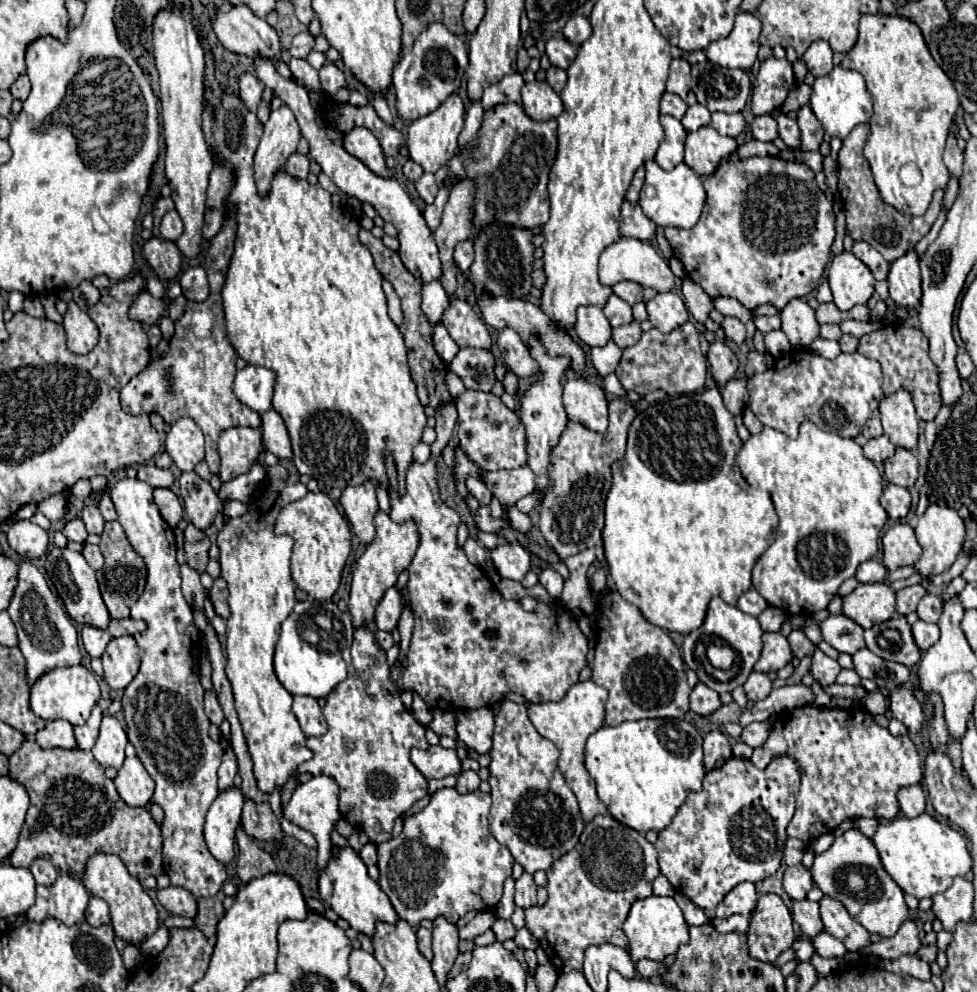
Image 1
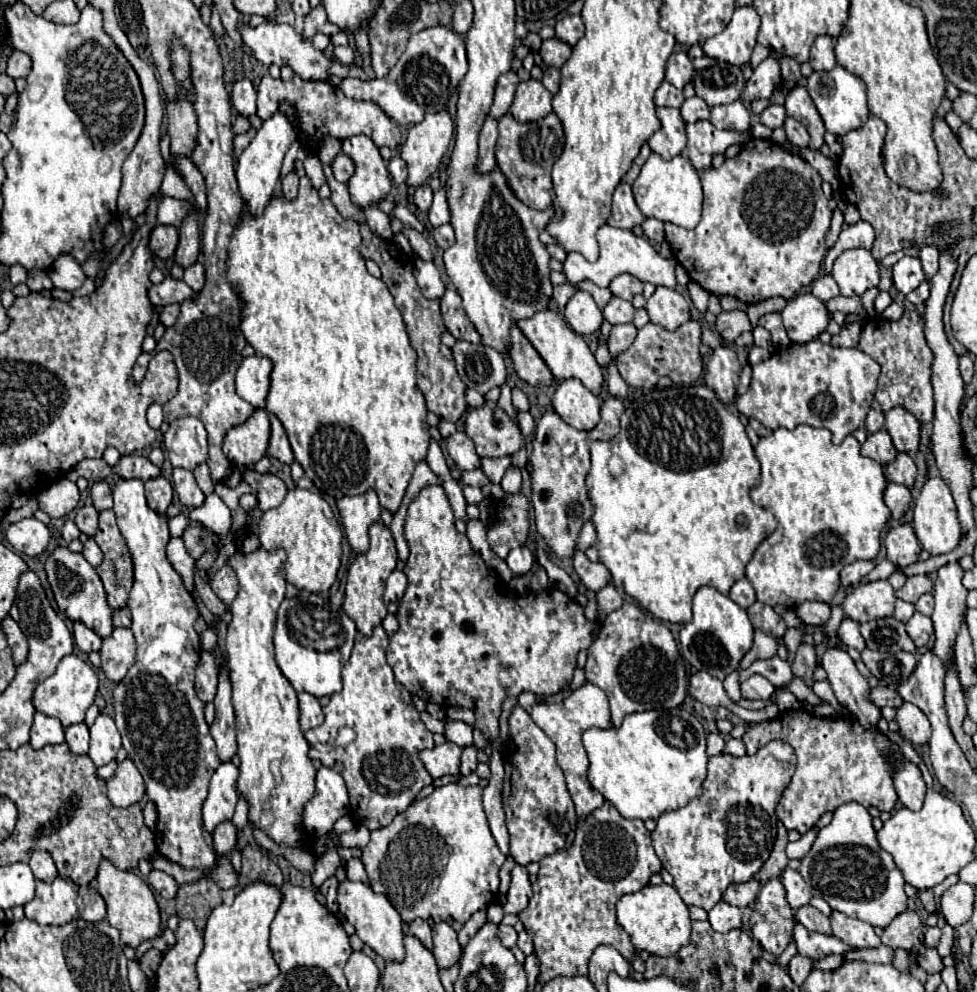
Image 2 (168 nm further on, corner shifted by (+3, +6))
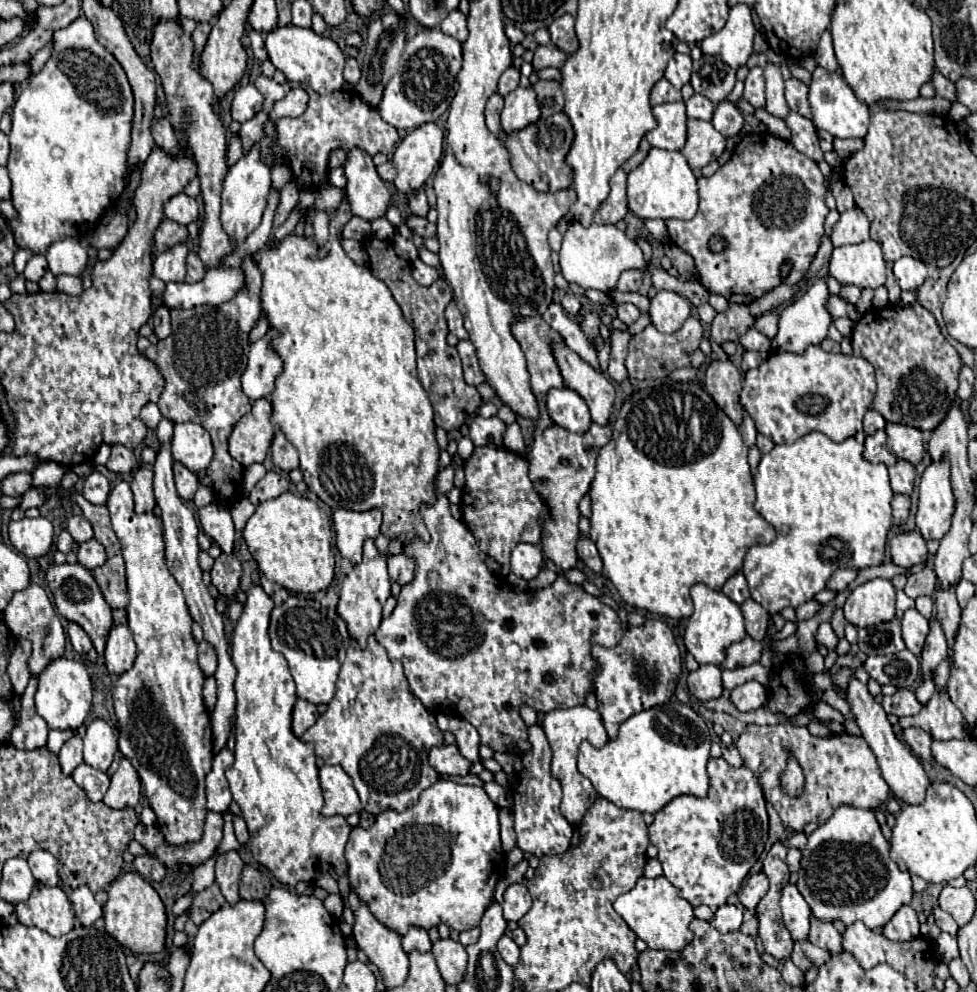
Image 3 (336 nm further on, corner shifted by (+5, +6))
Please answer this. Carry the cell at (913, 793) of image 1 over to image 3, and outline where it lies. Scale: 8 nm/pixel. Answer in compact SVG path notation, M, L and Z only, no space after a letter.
M857 678L849 680L843 696L845 696L847 704L851 706L855 722L861 728L861 736L865 738L871 752L875 754L879 768L881 768L881 774L883 774L883 780L889 784L893 796L905 804L921 804L925 800L925 790L931 782L929 782L929 778L921 766L921 760L901 740L897 740L897 736L893 734L891 722L887 720L883 706L869 694L867 684L859 682Z

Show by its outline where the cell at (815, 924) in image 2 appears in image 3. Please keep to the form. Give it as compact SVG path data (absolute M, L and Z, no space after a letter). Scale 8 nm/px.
M811 916L811 932L809 932L809 942L829 950L831 954L839 954L841 948L841 934L833 928L833 924L823 922L815 916Z

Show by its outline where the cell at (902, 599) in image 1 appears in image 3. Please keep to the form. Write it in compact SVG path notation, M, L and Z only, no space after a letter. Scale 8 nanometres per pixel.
M923 568L921 572L917 574L911 574L907 578L907 584L905 584L905 594L909 598L919 598L923 594L933 594L935 590L935 582L937 582L937 576L931 568Z

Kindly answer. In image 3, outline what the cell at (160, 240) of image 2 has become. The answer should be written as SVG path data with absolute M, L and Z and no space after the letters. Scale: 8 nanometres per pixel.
M167 218L155 230L155 248L157 248L157 252L165 252L171 246L175 246L177 242L187 242L187 240L189 240L187 228L173 222L173 220L167 220Z

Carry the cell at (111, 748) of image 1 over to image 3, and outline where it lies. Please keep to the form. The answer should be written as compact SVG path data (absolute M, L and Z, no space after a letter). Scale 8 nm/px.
M95 718L87 726L83 744L85 744L85 748L83 748L85 762L91 764L93 768L99 768L105 772L111 766L113 756L117 752L117 738L115 738L113 728L105 720Z

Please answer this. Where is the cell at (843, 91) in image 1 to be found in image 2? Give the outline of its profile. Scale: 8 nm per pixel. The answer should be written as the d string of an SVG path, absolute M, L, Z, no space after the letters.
M835 66L831 72L813 72L807 78L807 90L825 122L827 132L835 136L843 136L851 130L857 130L867 122L869 108L867 108L867 96L865 96L865 84L851 72L847 72L843 66Z

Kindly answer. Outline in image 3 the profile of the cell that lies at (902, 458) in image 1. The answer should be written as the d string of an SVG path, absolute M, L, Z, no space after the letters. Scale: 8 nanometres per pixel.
M897 460L893 466L889 466L889 478L891 478L891 488L895 494L911 494L915 468L907 460Z

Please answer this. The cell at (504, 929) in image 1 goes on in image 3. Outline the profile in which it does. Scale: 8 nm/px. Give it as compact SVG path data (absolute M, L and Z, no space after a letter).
M501 936L499 944L497 944L497 950L499 950L499 954L503 956L503 960L505 960L509 966L517 966L521 950L519 950L519 946L513 942L511 936Z

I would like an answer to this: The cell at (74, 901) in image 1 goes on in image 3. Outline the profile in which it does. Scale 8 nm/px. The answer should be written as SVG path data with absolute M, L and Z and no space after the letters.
M41 882L35 884L29 900L15 906L15 912L21 924L41 928L57 938L67 934L75 924L75 914L67 894L59 886L51 888Z

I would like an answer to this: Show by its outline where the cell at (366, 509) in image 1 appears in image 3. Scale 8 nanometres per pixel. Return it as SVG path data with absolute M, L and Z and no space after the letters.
M337 508L333 512L333 526L337 534L337 548L343 558L353 564L361 562L365 538L377 538L381 528L381 510L371 508L367 512L353 512Z

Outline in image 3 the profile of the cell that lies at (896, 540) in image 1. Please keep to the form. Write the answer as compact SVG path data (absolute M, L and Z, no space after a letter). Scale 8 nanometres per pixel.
M919 532L895 534L889 540L889 550L891 550L893 562L897 566L903 566L903 568L911 568L911 566L915 566L927 558L925 540L921 538Z

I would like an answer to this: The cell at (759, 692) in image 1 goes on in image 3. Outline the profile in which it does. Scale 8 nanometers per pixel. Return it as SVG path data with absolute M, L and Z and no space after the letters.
M749 680L749 682L745 682L745 684L731 690L731 702L741 712L755 710L755 708L759 708L767 702L767 690L759 682Z

